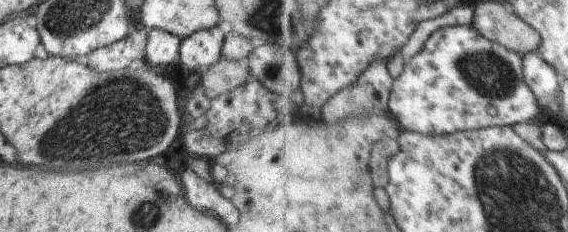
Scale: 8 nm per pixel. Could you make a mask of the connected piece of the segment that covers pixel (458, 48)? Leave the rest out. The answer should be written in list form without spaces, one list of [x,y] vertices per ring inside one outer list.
[[[455,25],[434,30],[433,35],[419,51],[404,64],[398,78],[394,79],[393,91],[388,107],[401,123],[403,130],[431,135],[431,137],[473,131],[493,126],[512,126],[517,123],[533,121],[539,112],[537,95],[525,83],[524,57],[495,41],[491,41],[471,25]]]

